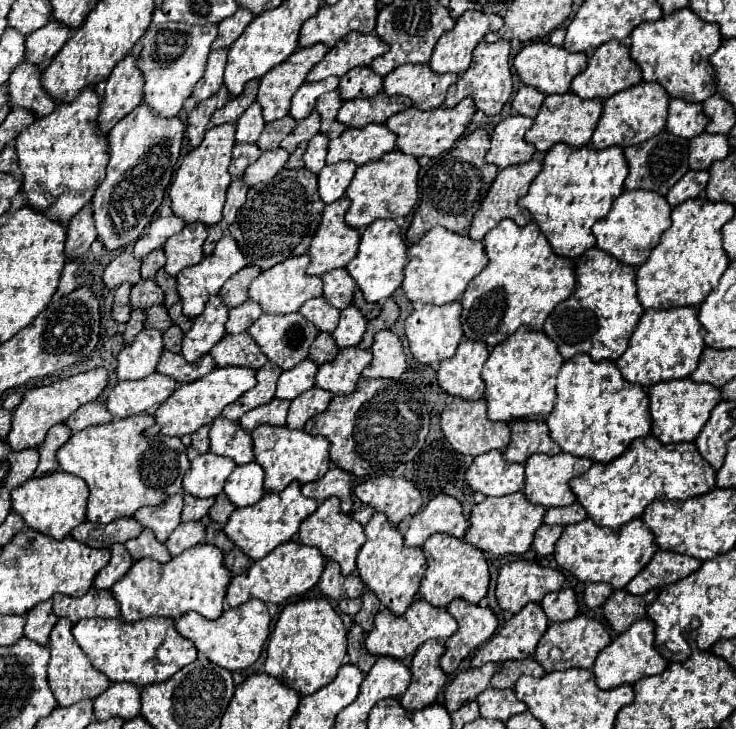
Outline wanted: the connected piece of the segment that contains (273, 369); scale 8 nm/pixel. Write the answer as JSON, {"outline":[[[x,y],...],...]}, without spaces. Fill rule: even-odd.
{"outline":[[[268,361],[264,367],[260,367],[256,371],[256,387],[246,391],[246,395],[242,395],[230,407],[224,407],[222,417],[230,419],[230,421],[238,421],[246,411],[252,411],[252,409],[268,403],[274,397],[276,381],[278,381],[280,373],[282,373],[282,369],[272,361]]]}

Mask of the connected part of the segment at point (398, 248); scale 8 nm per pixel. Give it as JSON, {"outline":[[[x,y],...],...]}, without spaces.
{"outline":[[[376,219],[364,229],[358,255],[346,265],[346,271],[364,293],[364,299],[368,299],[370,303],[378,303],[382,299],[388,299],[402,285],[406,261],[406,243],[402,239],[400,227],[392,219]]]}

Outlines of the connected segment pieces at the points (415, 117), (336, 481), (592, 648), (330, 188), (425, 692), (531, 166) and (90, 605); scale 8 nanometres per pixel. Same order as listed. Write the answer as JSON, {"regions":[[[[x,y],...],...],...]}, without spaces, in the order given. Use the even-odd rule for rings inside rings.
{"regions":[[[[468,97],[464,101],[460,101],[454,109],[446,109],[446,107],[438,107],[436,111],[418,111],[416,107],[404,109],[398,115],[392,115],[386,121],[386,127],[390,131],[394,131],[396,135],[396,149],[412,155],[412,157],[438,157],[444,151],[450,151],[454,141],[462,137],[462,133],[466,131],[472,115],[476,113],[474,109],[474,101]]],[[[330,467],[322,479],[312,481],[308,485],[302,485],[302,493],[310,499],[316,499],[318,503],[322,503],[324,499],[334,495],[340,499],[340,511],[348,513],[352,507],[350,487],[352,487],[350,475],[346,471],[342,471],[340,467]]],[[[576,615],[570,621],[564,623],[550,623],[546,633],[542,635],[542,639],[536,645],[536,653],[534,659],[544,667],[546,673],[552,671],[560,671],[560,669],[570,669],[570,667],[580,667],[580,669],[592,669],[594,659],[598,657],[598,653],[610,643],[610,635],[606,631],[606,627],[590,617],[584,615]],[[558,647],[562,651],[562,659],[560,661],[552,661],[550,659],[550,649]]],[[[342,161],[336,165],[326,165],[316,177],[318,177],[318,195],[328,205],[344,197],[352,177],[354,177],[356,165],[350,161]]],[[[430,639],[422,643],[422,647],[418,647],[416,655],[410,661],[412,683],[400,699],[400,705],[406,711],[418,711],[436,701],[438,691],[446,683],[446,673],[438,667],[442,653],[444,645],[436,639]]],[[[532,159],[532,161],[528,161],[528,163],[520,163],[520,165],[502,169],[502,171],[496,175],[494,183],[490,185],[490,191],[486,193],[486,199],[482,201],[482,207],[474,213],[474,219],[472,219],[472,223],[470,223],[468,237],[474,239],[474,241],[482,241],[484,235],[486,235],[492,227],[496,227],[502,219],[512,219],[512,221],[516,221],[518,227],[524,227],[526,223],[530,223],[532,217],[530,217],[530,213],[526,213],[524,209],[518,207],[518,199],[528,193],[528,187],[530,187],[530,183],[534,181],[534,177],[536,177],[538,173],[540,173],[540,161],[536,161],[536,159]]],[[[90,587],[90,591],[82,597],[68,597],[62,593],[56,593],[52,597],[52,611],[56,617],[66,617],[72,623],[78,623],[80,619],[90,617],[104,617],[104,619],[118,619],[120,607],[114,601],[110,591],[98,591]]]]}

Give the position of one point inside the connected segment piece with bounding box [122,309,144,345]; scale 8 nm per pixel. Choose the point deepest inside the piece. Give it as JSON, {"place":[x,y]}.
{"place":[136,324]}

